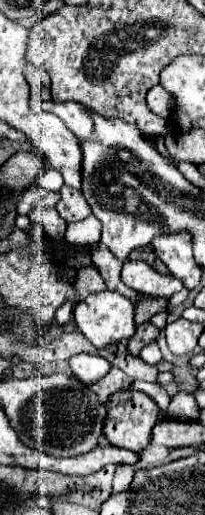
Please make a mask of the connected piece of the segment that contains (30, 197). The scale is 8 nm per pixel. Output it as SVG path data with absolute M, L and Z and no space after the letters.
M37 186L21 194L21 200L17 202L17 214L21 212L25 216L31 216L31 212L37 206L55 206L59 200L61 200L59 192L47 192L45 188Z

